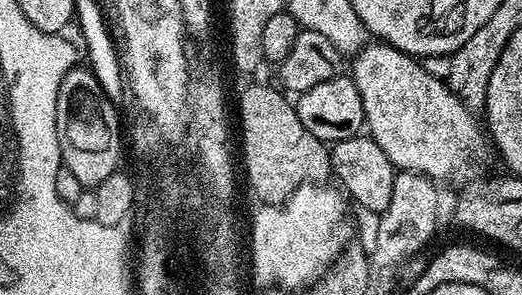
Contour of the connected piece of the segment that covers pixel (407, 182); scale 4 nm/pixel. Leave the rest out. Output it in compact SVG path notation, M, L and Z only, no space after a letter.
M413 171L397 172L394 190L391 193L390 204L379 219L376 227L376 244L372 247L370 263L373 268L388 271L395 263L411 257L415 251L420 251L428 243L428 238L436 231L440 213L439 187L426 175Z

